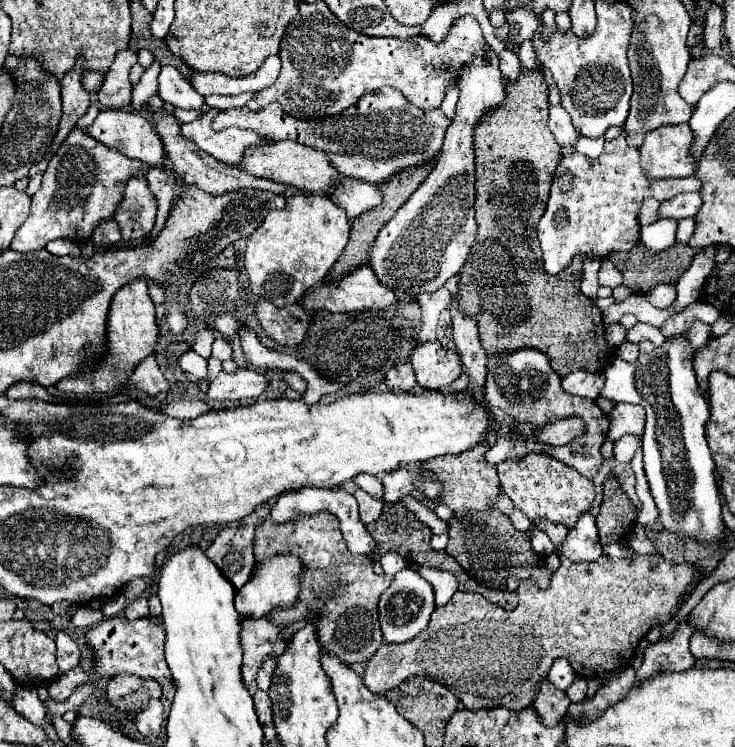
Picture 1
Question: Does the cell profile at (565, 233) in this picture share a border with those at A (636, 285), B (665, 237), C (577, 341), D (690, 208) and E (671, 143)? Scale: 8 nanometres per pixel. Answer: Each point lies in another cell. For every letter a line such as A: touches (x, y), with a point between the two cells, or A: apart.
A: touches (623, 251)
B: touches (639, 234)
C: touches (538, 222)
D: touches (678, 194)
E: touches (657, 179)

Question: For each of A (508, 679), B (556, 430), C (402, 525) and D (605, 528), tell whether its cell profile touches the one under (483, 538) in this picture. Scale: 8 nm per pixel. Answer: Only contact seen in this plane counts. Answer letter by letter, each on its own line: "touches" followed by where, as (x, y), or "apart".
A: touches (535, 585)
B: apart
C: touches (473, 577)
D: apart

